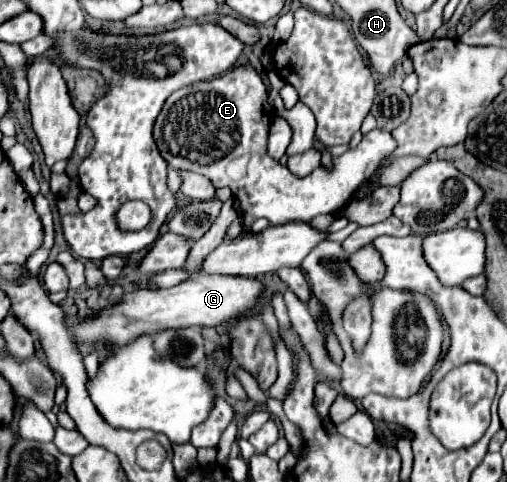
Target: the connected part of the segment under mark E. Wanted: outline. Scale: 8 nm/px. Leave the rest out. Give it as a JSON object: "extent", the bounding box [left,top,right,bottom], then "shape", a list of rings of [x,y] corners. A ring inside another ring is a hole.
{"extent":[153,65,395,229],"shape":[[[239,65],[213,81],[201,81],[169,95],[161,113],[155,119],[153,139],[161,157],[167,161],[169,167],[195,171],[209,177],[215,187],[229,187],[233,191],[233,197],[239,199],[241,217],[247,229],[259,217],[265,217],[271,225],[279,225],[281,221],[293,221],[293,219],[311,221],[321,213],[333,213],[333,211],[337,213],[343,205],[349,203],[359,185],[373,175],[381,159],[395,149],[395,141],[389,131],[373,129],[367,135],[363,135],[361,143],[355,149],[349,149],[341,157],[335,157],[333,171],[317,167],[307,177],[295,177],[287,167],[281,167],[265,151],[269,123],[271,123],[271,107],[267,101],[267,87],[263,85],[261,77],[251,65]]]}

